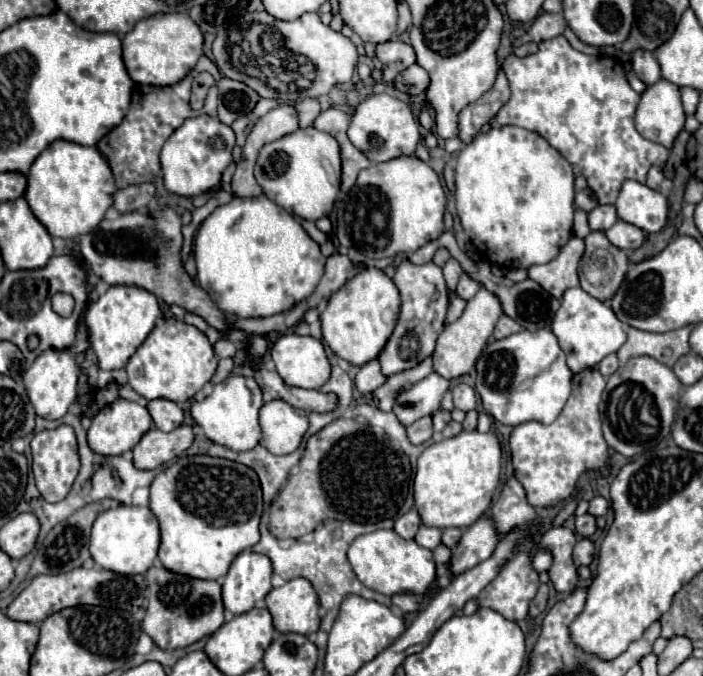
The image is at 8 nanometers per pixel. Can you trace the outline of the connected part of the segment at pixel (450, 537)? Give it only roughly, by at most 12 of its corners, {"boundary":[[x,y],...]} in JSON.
{"boundary":[[444,529],[442,543],[456,547],[462,529]]}

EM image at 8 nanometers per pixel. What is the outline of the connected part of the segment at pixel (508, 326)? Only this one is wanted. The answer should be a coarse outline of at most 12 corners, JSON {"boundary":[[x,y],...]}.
{"boundary":[[502,315],[496,323],[494,337],[504,339],[522,331],[514,319]]}

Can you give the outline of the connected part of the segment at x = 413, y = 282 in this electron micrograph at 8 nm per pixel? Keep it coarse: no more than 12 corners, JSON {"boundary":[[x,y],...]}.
{"boundary":[[404,259],[402,305],[378,355],[386,377],[434,353],[446,327],[446,281]]}

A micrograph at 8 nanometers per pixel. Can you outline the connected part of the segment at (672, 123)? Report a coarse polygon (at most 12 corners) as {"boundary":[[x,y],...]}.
{"boundary":[[660,79],[636,107],[636,129],[672,147],[684,127],[680,87]]}

